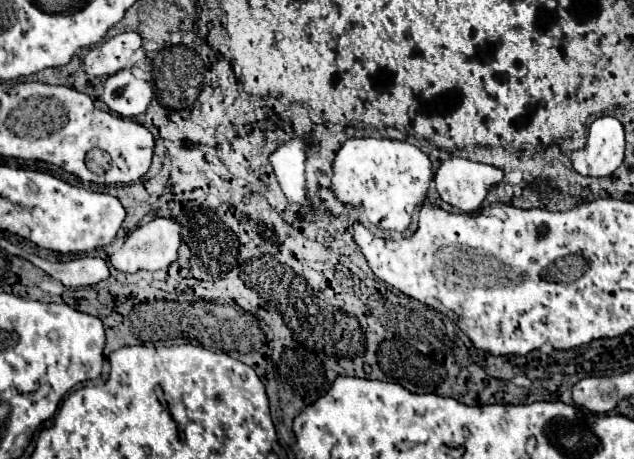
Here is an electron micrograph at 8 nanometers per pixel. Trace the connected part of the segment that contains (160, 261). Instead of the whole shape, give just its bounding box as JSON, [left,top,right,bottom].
[111,216,183,272]

